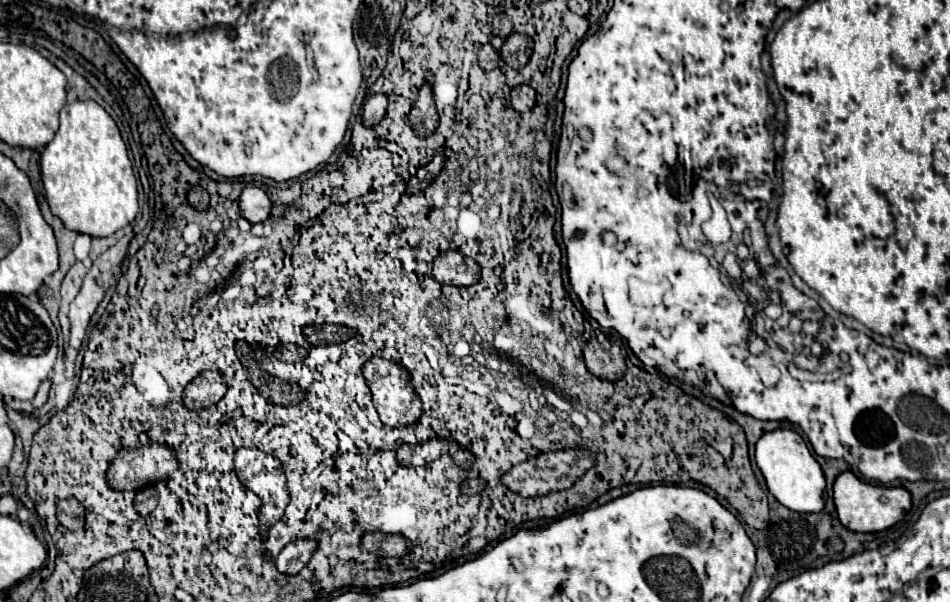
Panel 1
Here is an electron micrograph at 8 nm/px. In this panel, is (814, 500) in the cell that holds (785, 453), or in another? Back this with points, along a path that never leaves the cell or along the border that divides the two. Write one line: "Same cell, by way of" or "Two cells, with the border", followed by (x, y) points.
Same cell, by way of (800, 477)

